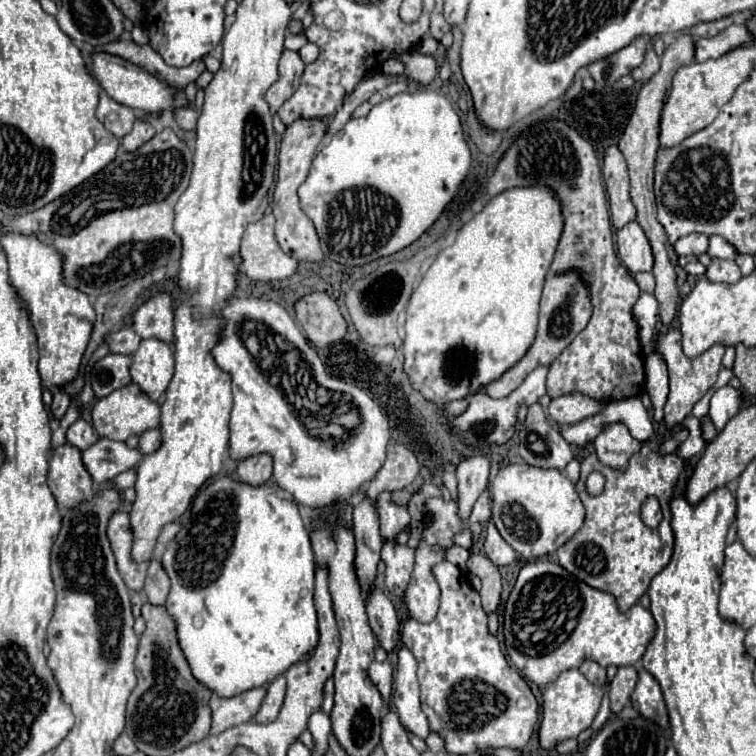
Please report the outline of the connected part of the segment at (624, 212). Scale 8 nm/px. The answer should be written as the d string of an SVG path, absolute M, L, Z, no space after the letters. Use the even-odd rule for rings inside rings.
M609 147L603 159L603 181L609 195L609 211L615 229L635 219L635 211L629 211L629 177L627 163L617 147Z

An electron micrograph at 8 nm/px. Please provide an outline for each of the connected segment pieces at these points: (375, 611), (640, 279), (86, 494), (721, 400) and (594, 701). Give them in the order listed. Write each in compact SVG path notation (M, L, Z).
M377 585L371 587L367 597L367 617L381 647L391 653L399 641L399 621L391 599Z
M637 273L635 281L637 281L637 285L639 285L641 291L653 293L653 289L655 289L655 277L653 277L653 273Z
M69 443L53 449L49 459L49 489L61 507L77 505L77 501L89 501L93 497L93 481L81 465L81 451Z
M725 385L721 389L717 389L711 397L711 405L709 405L709 417L713 421L713 425L717 427L717 431L721 431L727 421L731 417L735 417L739 413L739 393L737 389L733 389L731 385Z
M569 669L559 675L559 679L545 687L543 691L543 721L539 727L539 743L543 749L555 749L559 741L577 737L581 731L589 729L603 699L603 689L589 683L585 675L577 669Z

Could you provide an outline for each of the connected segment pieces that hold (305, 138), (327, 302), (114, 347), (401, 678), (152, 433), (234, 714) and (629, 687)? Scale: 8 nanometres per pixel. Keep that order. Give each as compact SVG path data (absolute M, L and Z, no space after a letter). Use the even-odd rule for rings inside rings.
M325 117L325 119L297 119L295 123L291 123L285 129L281 147L279 147L279 169L277 169L277 183L275 183L275 191L273 191L273 215L277 219L275 235L277 235L277 243L281 245L281 249L297 261L321 261L323 259L319 237L315 233L313 223L309 221L309 217L305 217L305 213L299 205L297 189L309 173L313 155L327 135L327 127L329 127L329 117Z
M325 293L305 295L297 305L297 321L301 323L307 339L317 347L333 345L343 339L347 323L341 317L337 303Z
M127 325L121 329L115 329L111 333L107 333L107 339L111 353L121 353L121 355L133 355L137 351L137 345L141 341L141 337Z
M401 645L397 649L397 675L393 683L393 703L403 727L425 739L431 733L431 729L425 713L421 711L419 683L415 673L417 673L415 657L405 645Z
M149 429L145 433L141 433L139 437L139 451L143 455L149 455L149 453L155 453L161 445L161 431L159 429Z
M265 683L263 687L249 689L241 695L229 697L229 699L213 693L213 697L211 697L211 711L213 711L211 733L223 733L229 727L251 721L267 695L267 687L269 687L269 683Z
M621 667L617 671L617 675L611 681L611 691L609 691L609 701L611 701L613 713L619 713L629 703L635 683L637 683L637 669L635 667Z

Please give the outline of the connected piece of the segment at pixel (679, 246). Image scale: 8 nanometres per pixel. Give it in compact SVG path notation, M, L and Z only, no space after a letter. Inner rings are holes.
M699 233L681 237L681 241L677 241L673 245L677 255L701 255L701 253L707 251L707 247L709 247L709 237L707 235L699 235Z

